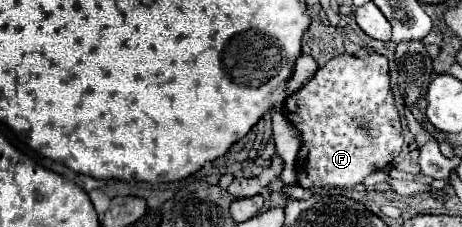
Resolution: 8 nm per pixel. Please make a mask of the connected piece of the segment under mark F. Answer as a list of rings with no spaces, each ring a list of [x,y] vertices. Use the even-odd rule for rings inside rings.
[[[342,53],[330,59],[316,75],[284,103],[284,115],[302,135],[296,173],[302,187],[354,187],[372,171],[398,157],[404,137],[390,91],[388,59],[380,53],[354,57]]]

